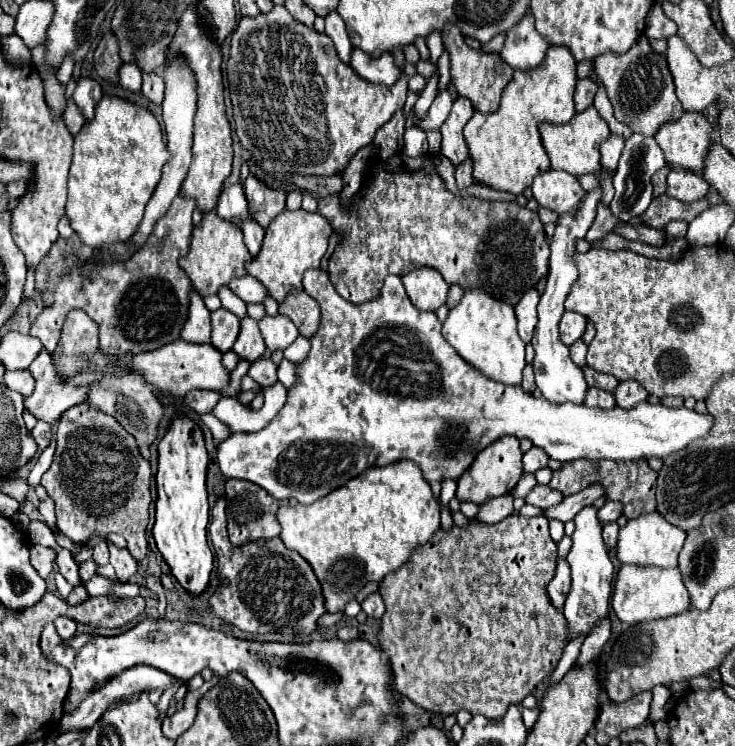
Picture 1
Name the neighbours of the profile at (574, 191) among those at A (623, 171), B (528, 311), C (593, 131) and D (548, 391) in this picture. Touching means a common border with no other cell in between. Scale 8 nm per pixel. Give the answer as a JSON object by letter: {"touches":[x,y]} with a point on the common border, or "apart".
{"A":"apart","B":"apart","C":{"touches":[564,171]},"D":{"touches":[575,211]}}

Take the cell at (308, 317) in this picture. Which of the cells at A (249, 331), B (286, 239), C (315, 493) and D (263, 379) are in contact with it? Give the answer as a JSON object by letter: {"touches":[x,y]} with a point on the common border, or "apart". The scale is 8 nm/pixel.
{"A":"apart","B":{"touches":[289,291]},"C":{"touches":[319,309]},"D":"apart"}

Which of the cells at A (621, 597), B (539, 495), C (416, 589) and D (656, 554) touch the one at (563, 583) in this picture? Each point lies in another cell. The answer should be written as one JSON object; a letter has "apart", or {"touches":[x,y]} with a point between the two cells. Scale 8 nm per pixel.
{"A":"apart","B":"apart","C":{"touches":[547,589]},"D":"apart"}

